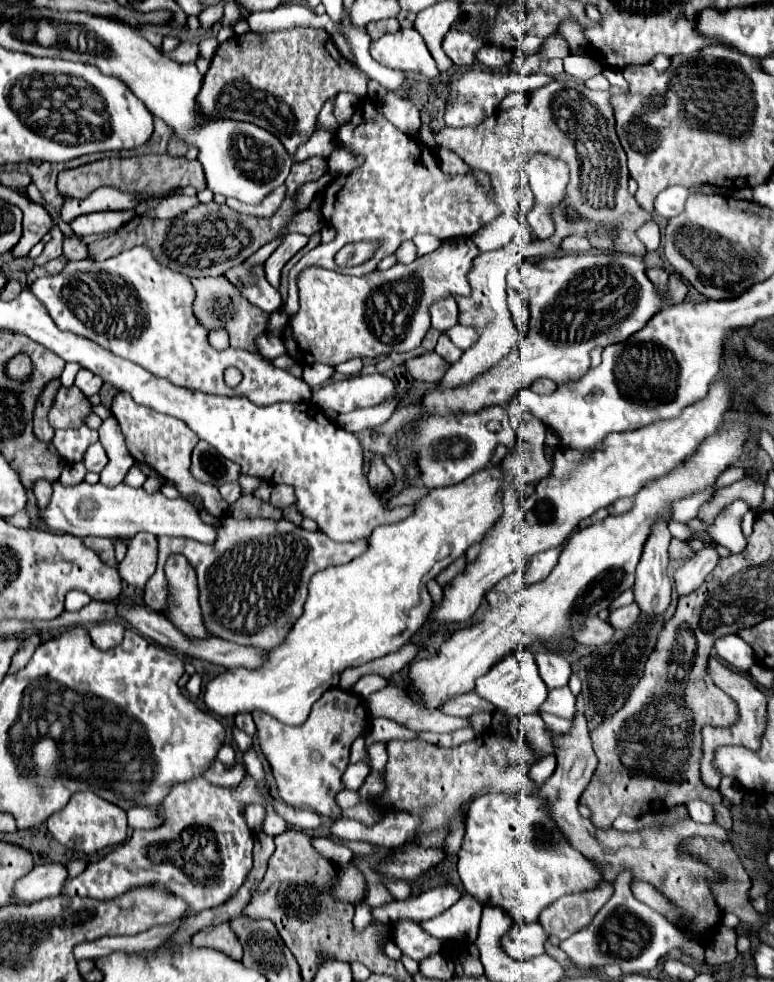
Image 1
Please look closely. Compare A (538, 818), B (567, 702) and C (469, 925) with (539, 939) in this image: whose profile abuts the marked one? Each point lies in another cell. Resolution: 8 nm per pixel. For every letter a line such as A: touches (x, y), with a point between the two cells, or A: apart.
A: touches (526, 922)
B: apart
C: apart

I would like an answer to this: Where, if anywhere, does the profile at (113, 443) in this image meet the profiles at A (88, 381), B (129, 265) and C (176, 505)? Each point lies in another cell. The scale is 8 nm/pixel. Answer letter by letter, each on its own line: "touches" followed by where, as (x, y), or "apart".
A: apart
B: apart
C: touches (109, 486)

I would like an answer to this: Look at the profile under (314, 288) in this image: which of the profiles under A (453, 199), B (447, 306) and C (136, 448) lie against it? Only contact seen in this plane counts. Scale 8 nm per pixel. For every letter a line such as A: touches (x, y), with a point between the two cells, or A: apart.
A: touches (298, 288)
B: touches (436, 302)
C: apart

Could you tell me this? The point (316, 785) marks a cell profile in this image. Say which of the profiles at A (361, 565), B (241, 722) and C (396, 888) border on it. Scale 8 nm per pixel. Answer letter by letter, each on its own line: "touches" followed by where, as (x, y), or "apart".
A: touches (292, 724)
B: touches (254, 723)
C: apart

